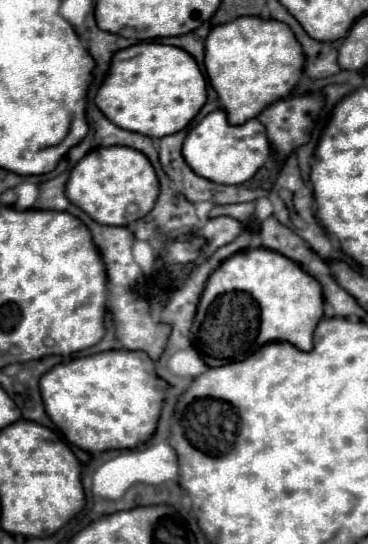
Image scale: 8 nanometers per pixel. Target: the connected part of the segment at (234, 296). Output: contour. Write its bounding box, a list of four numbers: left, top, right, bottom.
[196,249,322,361]

